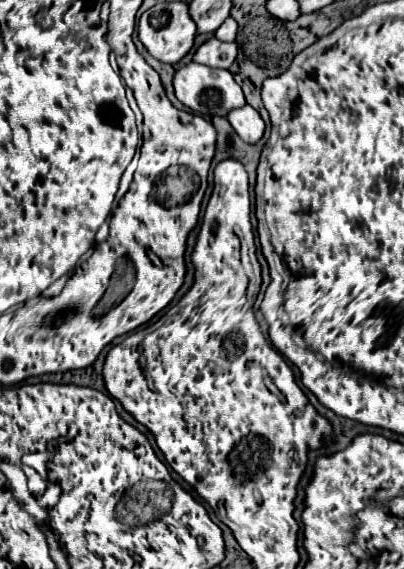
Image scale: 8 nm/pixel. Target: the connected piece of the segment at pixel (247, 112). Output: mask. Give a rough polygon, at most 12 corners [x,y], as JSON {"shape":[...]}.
{"shape":[[248,104],[232,110],[228,122],[248,144],[264,136],[264,120]]}

